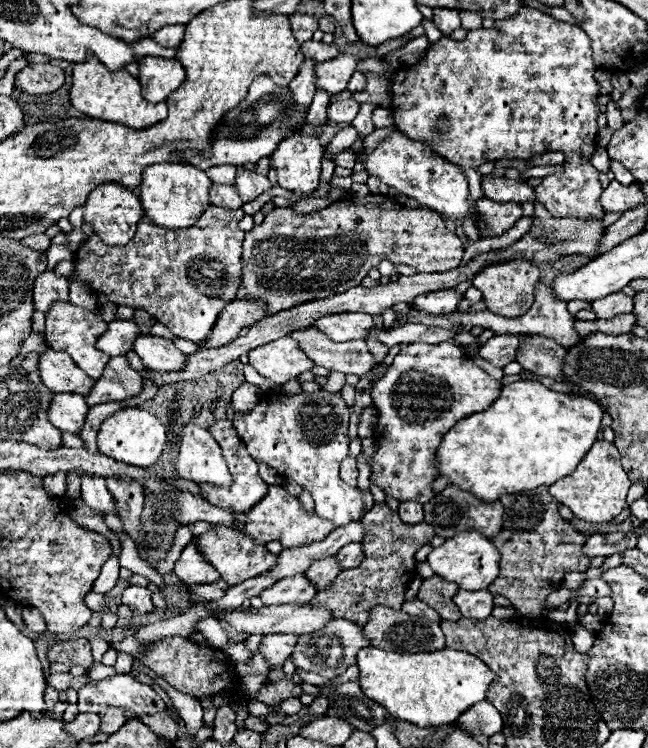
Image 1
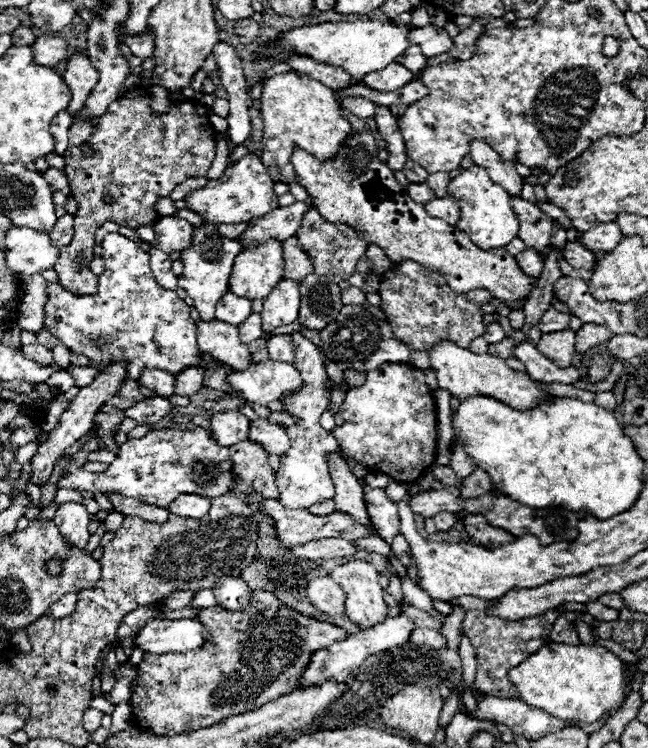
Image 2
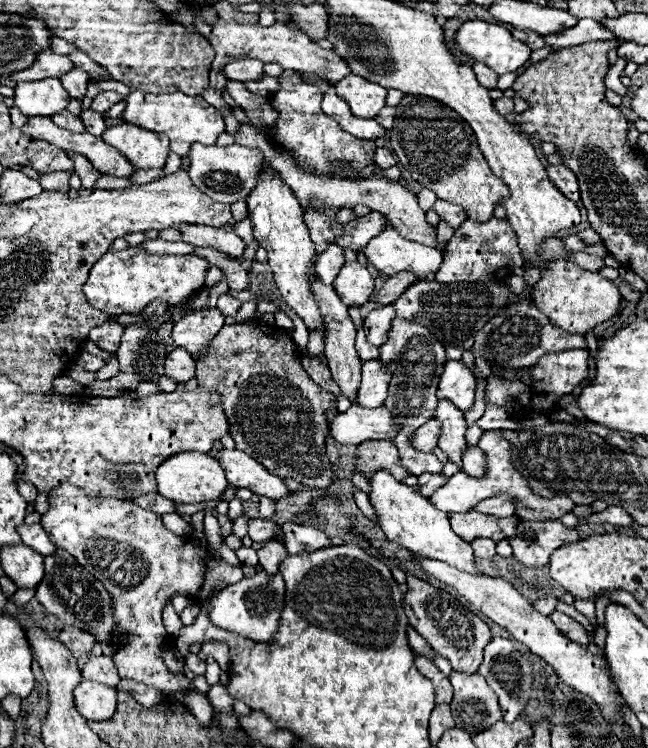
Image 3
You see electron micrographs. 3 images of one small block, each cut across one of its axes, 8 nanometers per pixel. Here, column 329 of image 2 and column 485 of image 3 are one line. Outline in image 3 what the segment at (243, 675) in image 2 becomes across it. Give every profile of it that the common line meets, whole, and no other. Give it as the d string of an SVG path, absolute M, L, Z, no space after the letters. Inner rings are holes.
M408 576L406 584L408 584L408 592L404 596L404 604L416 616L416 622L412 628L432 646L434 652L446 658L456 672L476 674L476 668L482 664L484 644L492 640L488 624L482 622L474 612L470 612L458 598L454 598L446 590L434 588L432 584L416 576Z

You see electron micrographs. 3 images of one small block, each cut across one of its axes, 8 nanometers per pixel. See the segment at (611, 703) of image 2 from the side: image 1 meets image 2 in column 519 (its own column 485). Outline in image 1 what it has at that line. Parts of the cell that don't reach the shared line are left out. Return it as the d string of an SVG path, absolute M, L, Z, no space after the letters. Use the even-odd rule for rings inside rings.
M368 646L356 654L356 664L360 668L358 682L364 694L384 706L394 718L412 722L420 728L454 724L464 710L486 698L486 688L496 680L492 670L488 670L480 658L452 648L402 654Z

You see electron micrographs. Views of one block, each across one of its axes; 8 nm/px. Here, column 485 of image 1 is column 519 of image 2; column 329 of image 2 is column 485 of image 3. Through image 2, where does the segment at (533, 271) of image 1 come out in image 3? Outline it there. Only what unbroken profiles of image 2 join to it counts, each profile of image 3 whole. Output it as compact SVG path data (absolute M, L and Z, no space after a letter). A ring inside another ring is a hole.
M412 94L402 98L396 106L396 122L390 130L390 144L398 162L410 172L412 180L434 190L438 198L460 204L468 212L470 220L490 220L494 206L502 198L508 198L506 184L492 174L478 150L472 128L468 128L464 118L460 118L452 108L434 98Z

